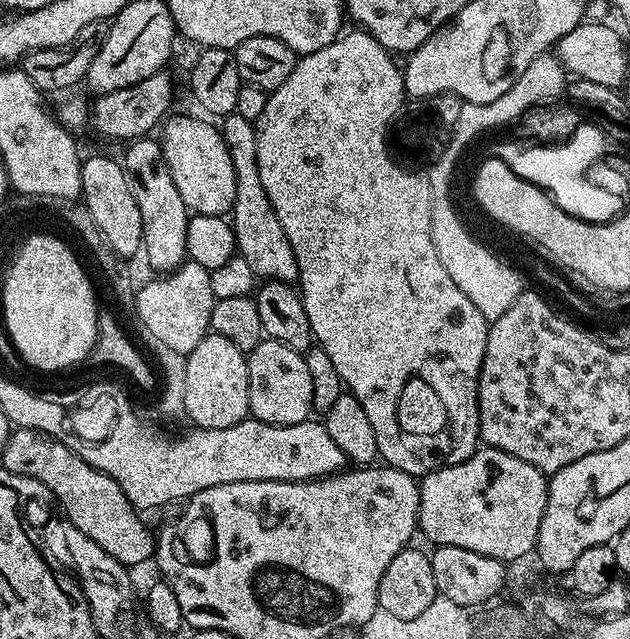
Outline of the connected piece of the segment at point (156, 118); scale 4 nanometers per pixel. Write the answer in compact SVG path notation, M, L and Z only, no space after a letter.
M160 72L117 92L100 94L89 106L89 126L103 138L112 138L115 142L130 143L136 138L146 138L151 129L158 127L168 117L167 109L175 98L175 86L167 72Z

